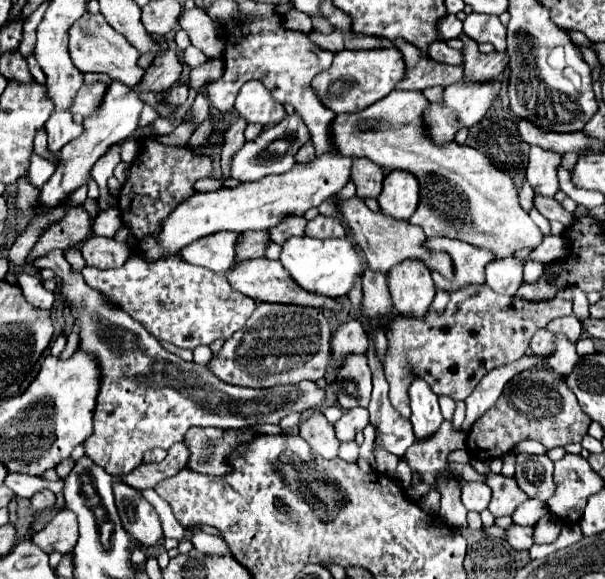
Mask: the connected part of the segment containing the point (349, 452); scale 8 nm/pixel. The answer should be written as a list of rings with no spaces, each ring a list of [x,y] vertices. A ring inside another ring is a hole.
[[[355,440],[353,442],[349,442],[349,444],[341,444],[341,448],[339,448],[339,458],[343,458],[343,460],[347,460],[347,462],[357,462],[357,454],[359,452],[359,446],[355,444]]]

